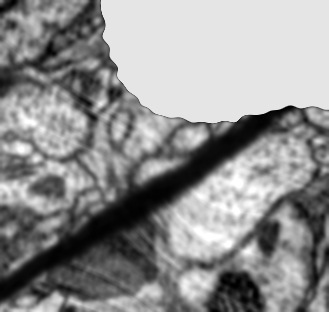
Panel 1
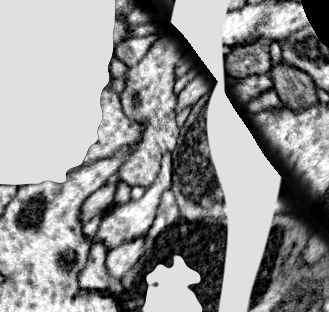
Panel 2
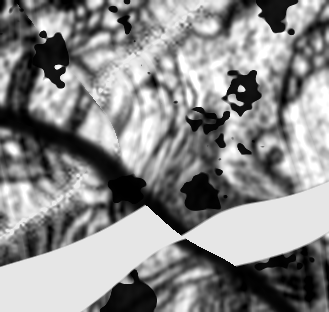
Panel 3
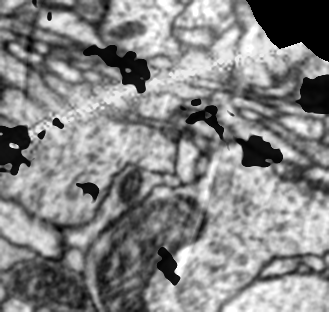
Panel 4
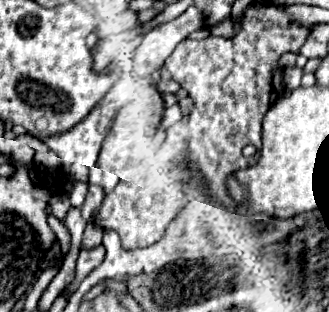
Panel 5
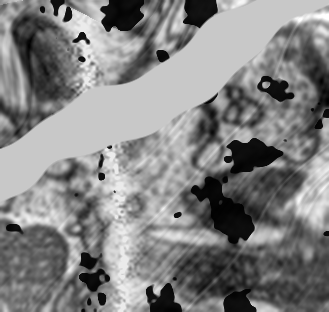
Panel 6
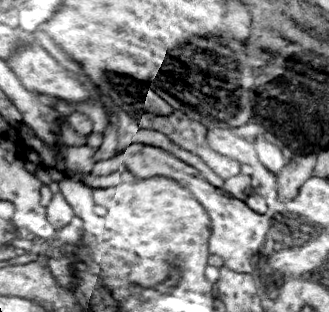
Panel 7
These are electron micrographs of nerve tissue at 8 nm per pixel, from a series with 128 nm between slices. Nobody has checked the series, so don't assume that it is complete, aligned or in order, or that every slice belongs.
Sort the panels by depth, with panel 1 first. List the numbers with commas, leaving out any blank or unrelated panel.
1, 2, 7, 6, 5, 3, 4

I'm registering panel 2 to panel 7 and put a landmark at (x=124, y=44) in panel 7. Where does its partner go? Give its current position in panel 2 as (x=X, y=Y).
(x=285, y=139)

